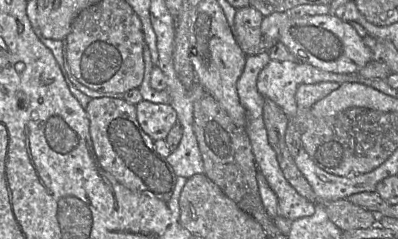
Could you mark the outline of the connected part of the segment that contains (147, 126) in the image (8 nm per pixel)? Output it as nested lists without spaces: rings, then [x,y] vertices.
[[[142,100],[135,108],[140,127],[154,141],[164,140],[178,122],[177,114],[170,104]]]

